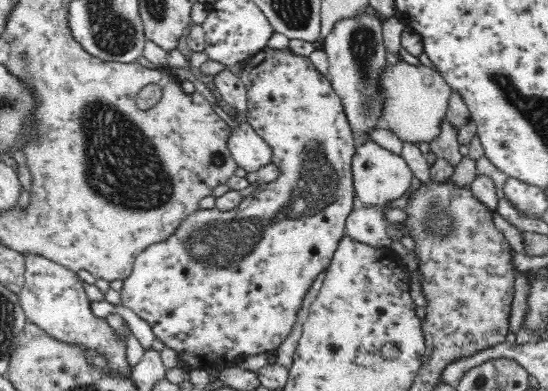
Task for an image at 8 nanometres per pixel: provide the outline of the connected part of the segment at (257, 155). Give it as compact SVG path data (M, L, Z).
M236 115L235 124L237 126L233 129L230 150L237 165L243 167L248 173L257 174L265 167L275 164L273 148L255 133L246 119Z

